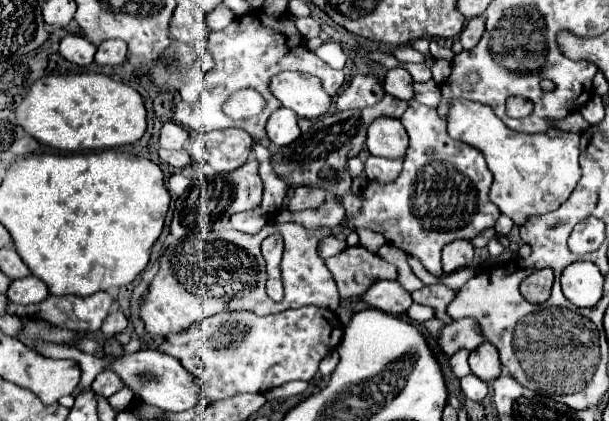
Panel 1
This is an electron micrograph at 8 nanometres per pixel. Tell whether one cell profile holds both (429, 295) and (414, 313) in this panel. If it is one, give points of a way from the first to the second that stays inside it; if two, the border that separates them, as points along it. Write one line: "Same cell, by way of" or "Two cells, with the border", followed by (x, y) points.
Two cells, with the border (414, 303), (434, 308), (434, 311), (436, 312), (436, 317)

